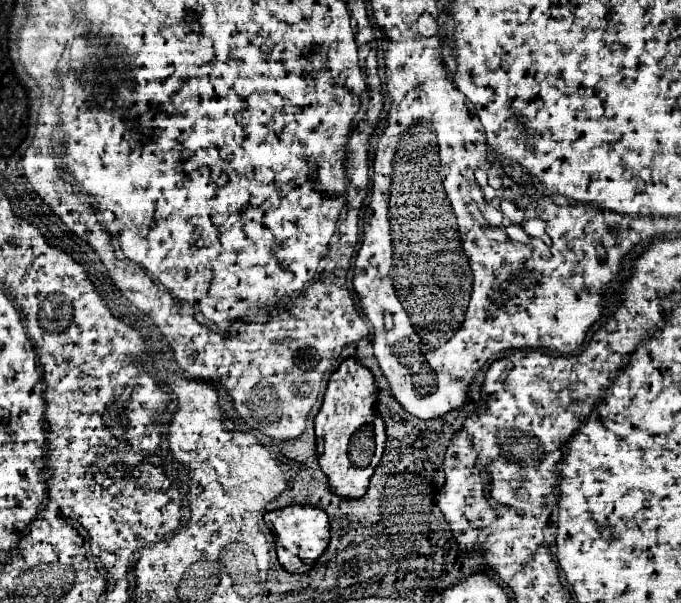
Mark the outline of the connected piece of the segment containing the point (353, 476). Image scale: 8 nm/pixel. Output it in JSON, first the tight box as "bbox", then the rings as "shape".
{"bbox":[315,358,385,498],"shape":[[[347,358],[339,370],[333,372],[321,410],[315,416],[319,466],[327,476],[329,488],[339,498],[361,498],[367,492],[369,480],[383,454],[385,424],[383,418],[377,416],[375,400],[377,390],[373,374],[355,358]]]}

